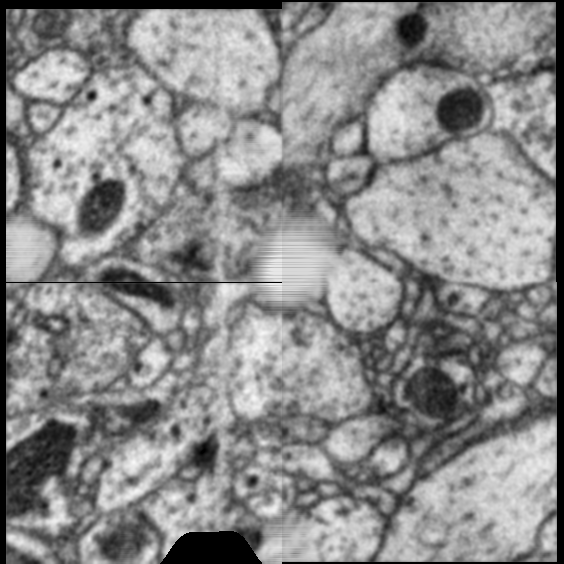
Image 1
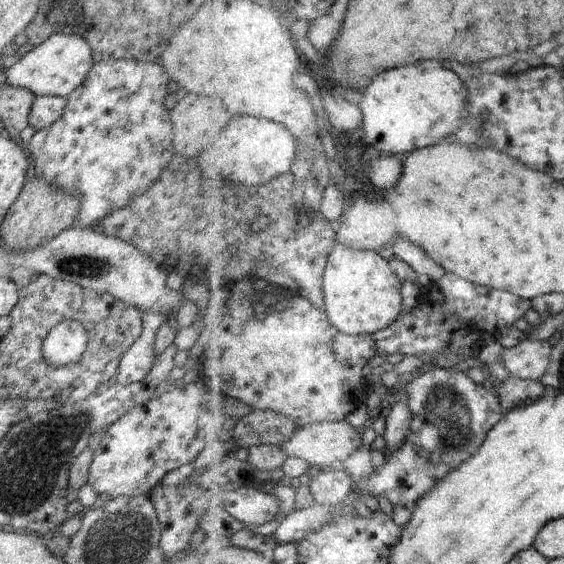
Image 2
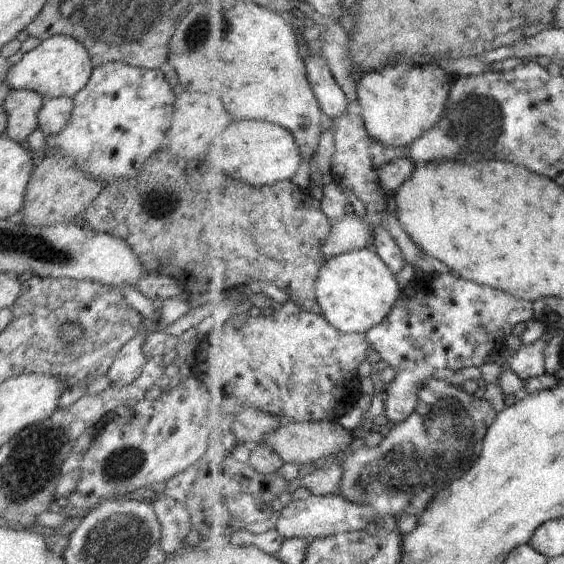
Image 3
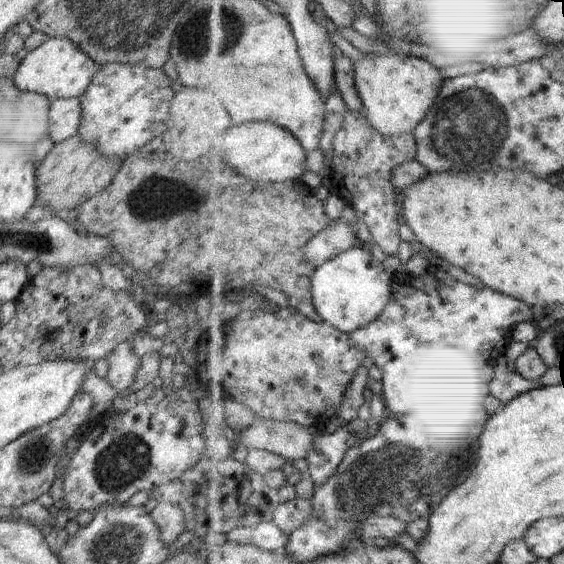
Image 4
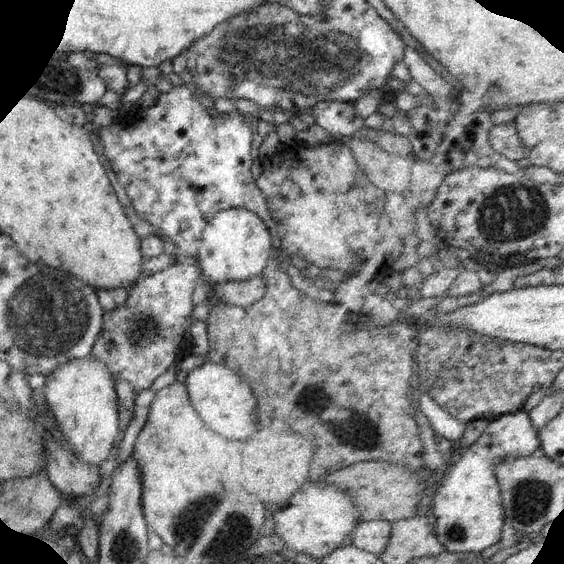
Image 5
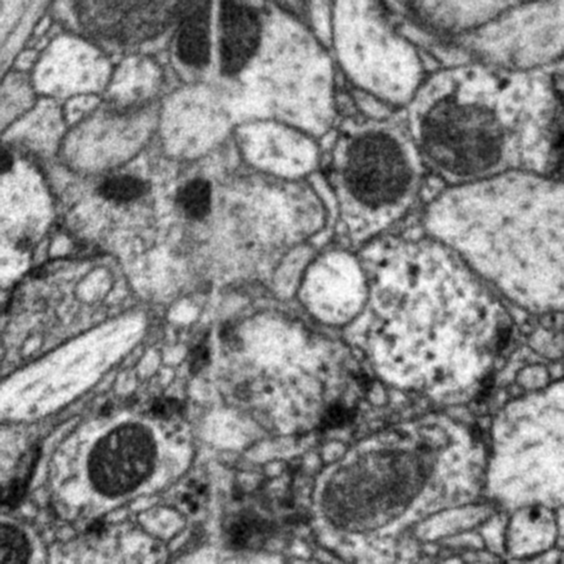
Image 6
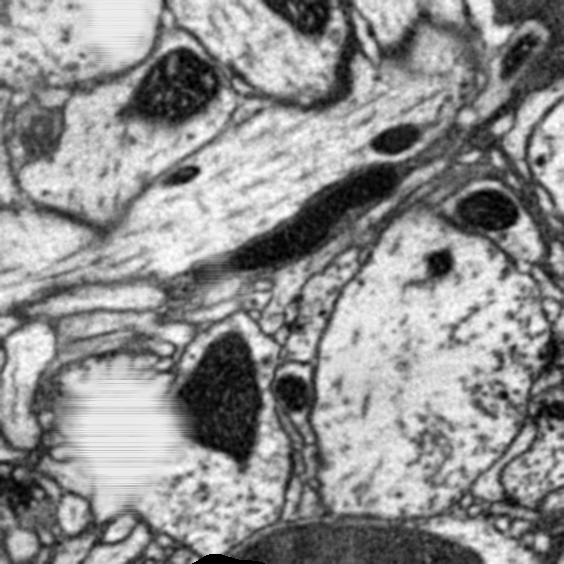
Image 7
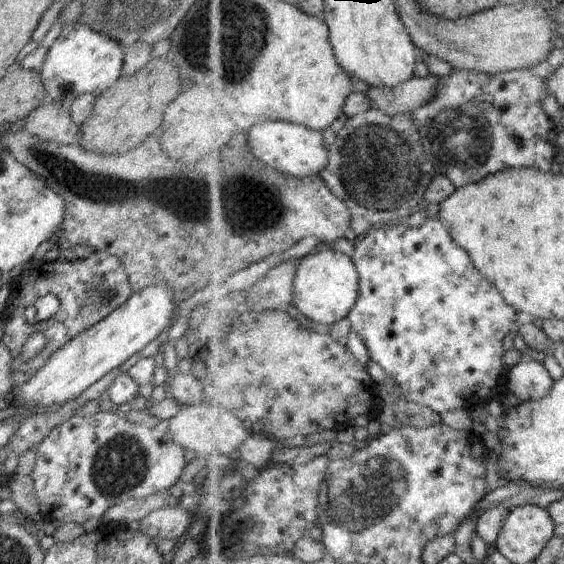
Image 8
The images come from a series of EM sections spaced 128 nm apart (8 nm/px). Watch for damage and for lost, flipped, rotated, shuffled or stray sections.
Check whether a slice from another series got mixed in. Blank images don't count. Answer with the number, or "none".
7

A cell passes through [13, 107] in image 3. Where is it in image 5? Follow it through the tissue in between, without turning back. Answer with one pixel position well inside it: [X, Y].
[412, 536]

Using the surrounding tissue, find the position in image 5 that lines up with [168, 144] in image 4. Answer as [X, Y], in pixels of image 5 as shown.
[307, 459]

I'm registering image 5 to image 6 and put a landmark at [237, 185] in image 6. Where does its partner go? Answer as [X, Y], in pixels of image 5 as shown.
[270, 388]

